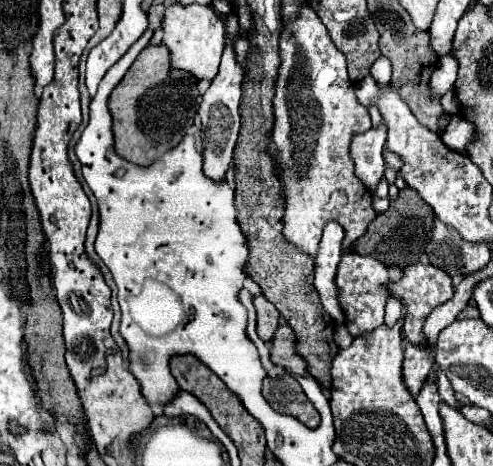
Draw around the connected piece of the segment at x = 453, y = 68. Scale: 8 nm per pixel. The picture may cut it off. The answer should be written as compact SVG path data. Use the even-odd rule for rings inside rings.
M445 55L443 59L439 59L431 79L429 79L429 87L431 91L435 91L435 95L443 97L455 83L457 79L457 61L451 55Z

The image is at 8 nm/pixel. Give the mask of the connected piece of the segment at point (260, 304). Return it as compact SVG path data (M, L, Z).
M255 295L253 303L255 303L255 311L257 311L257 333L263 341L269 341L275 333L275 327L279 325L281 315L263 295Z

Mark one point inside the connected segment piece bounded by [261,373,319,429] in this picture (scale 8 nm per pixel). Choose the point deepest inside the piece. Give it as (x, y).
(284, 394)

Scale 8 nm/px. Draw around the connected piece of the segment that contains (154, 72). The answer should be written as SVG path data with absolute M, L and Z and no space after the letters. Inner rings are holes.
M147 45L109 95L117 155L141 167L155 163L163 153L179 145L193 125L197 105L199 91L193 75L169 67L169 51L165 45Z

